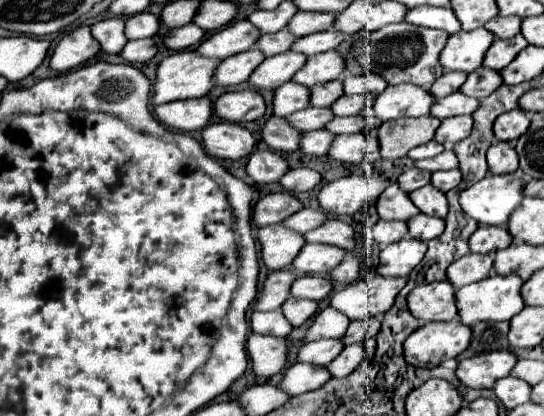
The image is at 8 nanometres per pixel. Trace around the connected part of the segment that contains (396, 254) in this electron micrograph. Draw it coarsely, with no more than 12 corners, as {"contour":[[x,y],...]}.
{"contour":[[411,237],[379,253],[377,273],[407,277],[427,245]]}

